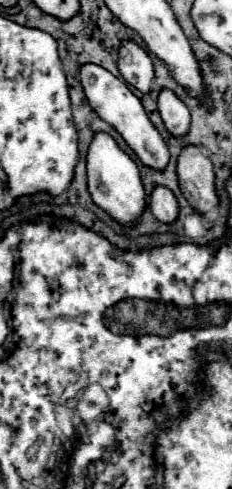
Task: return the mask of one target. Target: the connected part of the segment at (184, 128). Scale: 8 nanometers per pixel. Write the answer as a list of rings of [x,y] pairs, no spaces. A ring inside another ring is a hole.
[[[164,88],[158,94],[158,112],[164,120],[166,130],[172,136],[182,136],[188,132],[190,126],[190,112],[186,108],[186,104],[176,98],[176,94],[172,94],[172,90]]]

